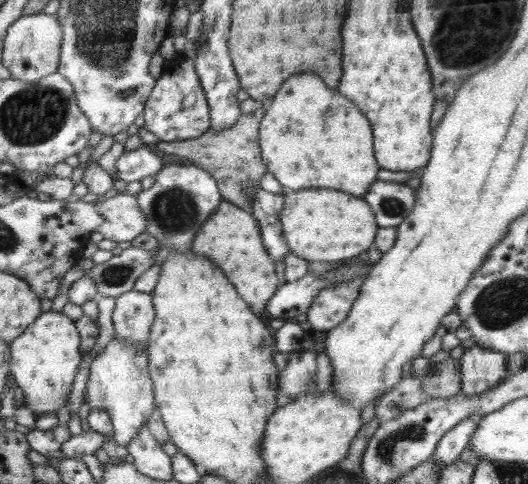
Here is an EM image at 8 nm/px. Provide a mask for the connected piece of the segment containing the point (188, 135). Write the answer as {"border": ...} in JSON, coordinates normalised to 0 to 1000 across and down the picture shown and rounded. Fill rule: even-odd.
{"border":[[[358,118],[331,138],[311,143],[294,171],[294,184],[284,194],[282,209],[271,227],[275,256],[271,264],[294,277],[301,289],[330,293],[377,285],[381,275],[398,269],[398,221],[384,186],[375,151],[369,151],[371,126],[358,126]]]}

